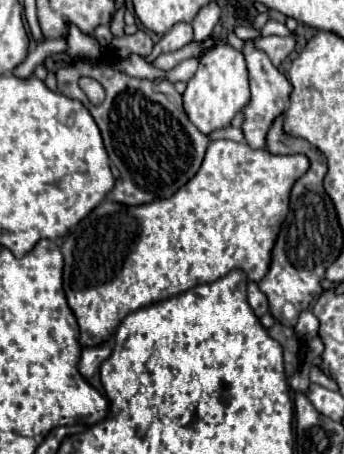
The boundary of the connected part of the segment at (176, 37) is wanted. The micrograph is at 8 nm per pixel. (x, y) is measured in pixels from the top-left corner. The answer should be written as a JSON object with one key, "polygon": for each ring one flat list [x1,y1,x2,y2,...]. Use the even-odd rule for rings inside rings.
{"polygon":[[177,23,173,29,169,29,161,41,153,47,153,51,145,57,147,63,153,63,161,53,169,53,169,51,177,51,181,47,185,47,187,43,191,43,193,39,193,29,189,23]]}

